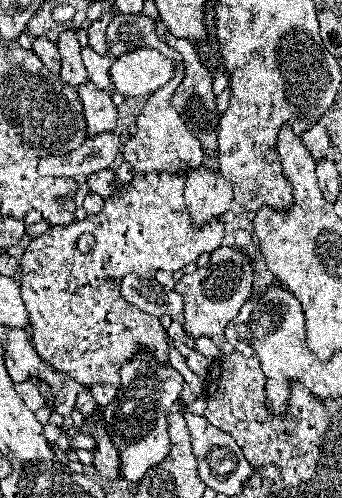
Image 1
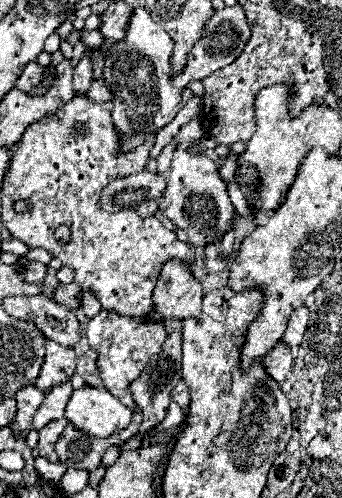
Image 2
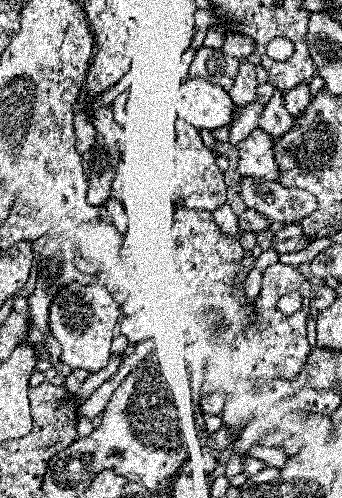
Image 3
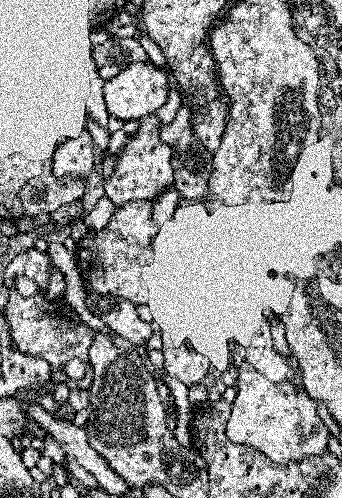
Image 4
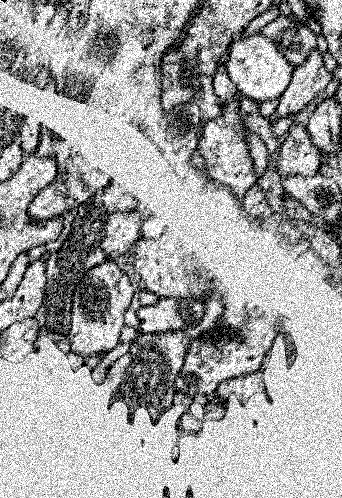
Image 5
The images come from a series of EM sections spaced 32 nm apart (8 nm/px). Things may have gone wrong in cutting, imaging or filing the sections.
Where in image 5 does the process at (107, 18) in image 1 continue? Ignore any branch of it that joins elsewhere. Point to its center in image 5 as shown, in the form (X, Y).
(309, 78)

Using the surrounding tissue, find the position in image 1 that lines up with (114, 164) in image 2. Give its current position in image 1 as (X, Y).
(127, 320)

